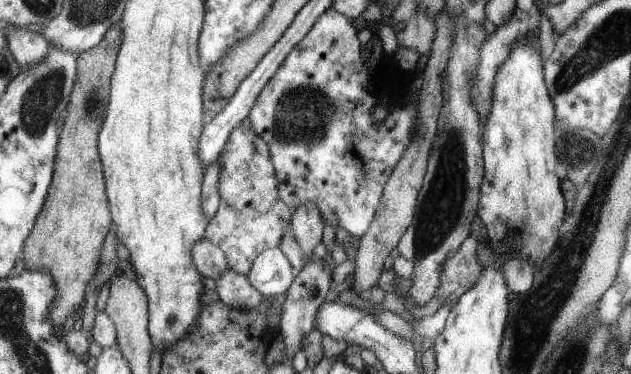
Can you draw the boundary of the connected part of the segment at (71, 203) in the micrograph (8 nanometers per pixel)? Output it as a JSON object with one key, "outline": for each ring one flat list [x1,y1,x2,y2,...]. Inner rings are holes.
{"outline":[[118,23,106,31,100,45,79,54,78,83,61,133,54,183,37,226,26,242,25,267,30,271,48,269,58,283,52,320,61,331,73,324,72,318,86,301,90,283,100,269,106,233,112,225,100,138,106,123,106,107,110,103,110,78,116,69,121,45,122,27]]}

